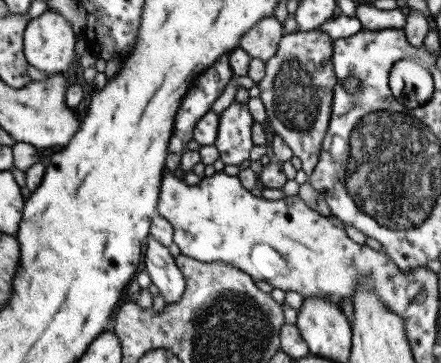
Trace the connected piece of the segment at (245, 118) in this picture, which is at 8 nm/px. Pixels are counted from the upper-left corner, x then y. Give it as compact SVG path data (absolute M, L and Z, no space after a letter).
M232 101L218 116L217 116L217 135L214 141L214 146L217 148L220 162L226 164L234 164L237 166L248 158L248 151L253 146L251 140L251 126L253 118L248 112L245 104L238 101Z

